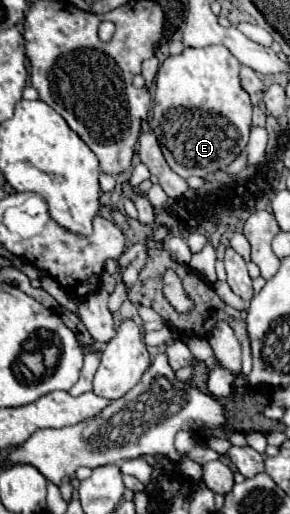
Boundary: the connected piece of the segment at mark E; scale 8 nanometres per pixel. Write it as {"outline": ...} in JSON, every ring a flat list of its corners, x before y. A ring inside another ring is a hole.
{"outline":[[211,45,203,49,185,49,181,55,167,57,159,67,155,79,155,95,153,95,153,121,151,129,159,139,161,151,169,167,181,177,209,177,215,171,225,171,225,167,235,161,247,147,249,129,251,129,251,99,249,93,241,87,239,81,239,61,231,55,231,51,223,45]]}

